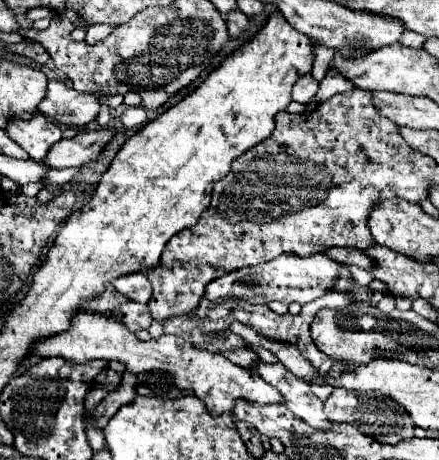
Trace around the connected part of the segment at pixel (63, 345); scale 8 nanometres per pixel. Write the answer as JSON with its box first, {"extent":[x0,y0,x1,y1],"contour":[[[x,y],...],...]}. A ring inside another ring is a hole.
{"extent":[34,313,284,417],"contour":[[[78,313],[74,317],[74,325],[66,333],[60,333],[58,337],[50,337],[50,341],[38,341],[34,345],[34,353],[38,357],[64,357],[74,363],[86,363],[92,359],[106,359],[106,361],[122,361],[126,365],[126,371],[130,373],[144,373],[144,371],[168,371],[174,375],[176,385],[196,397],[200,397],[210,413],[214,417],[232,413],[234,403],[238,399],[244,399],[248,403],[258,403],[258,405],[272,405],[272,403],[284,403],[282,395],[276,387],[268,385],[256,371],[242,369],[234,363],[230,363],[224,355],[214,355],[202,349],[192,347],[180,337],[174,335],[162,335],[158,341],[140,341],[132,331],[128,331],[122,323],[116,323],[114,319],[106,315],[88,315],[88,313]]]}

